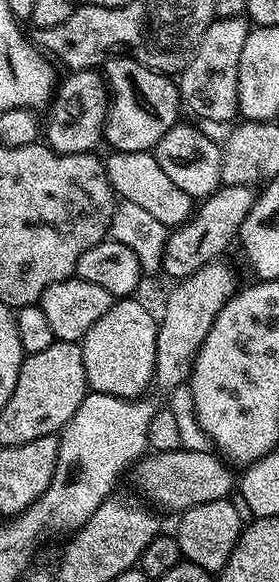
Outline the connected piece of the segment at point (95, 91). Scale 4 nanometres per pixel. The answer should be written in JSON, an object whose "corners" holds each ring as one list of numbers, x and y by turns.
{"corners":[[96,68,66,72,60,78,55,96,47,107,49,118,43,121,44,144,62,157,72,158,76,153,93,153,96,145,100,146,103,141,110,100,109,87]]}

